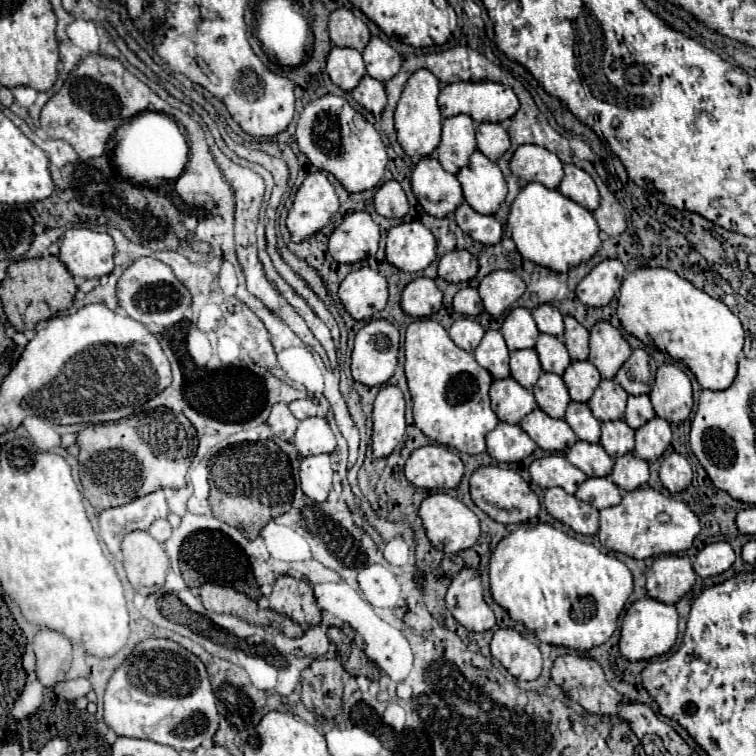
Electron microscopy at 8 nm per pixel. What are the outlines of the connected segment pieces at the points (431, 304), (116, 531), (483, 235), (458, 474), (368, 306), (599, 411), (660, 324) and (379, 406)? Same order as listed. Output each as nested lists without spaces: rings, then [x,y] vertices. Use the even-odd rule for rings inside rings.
[[[428,277],[410,281],[400,297],[400,307],[410,317],[432,317],[442,305],[442,293]]]
[[[154,491],[146,497],[138,497],[136,501],[130,501],[128,505],[118,505],[100,511],[98,515],[100,535],[108,545],[110,553],[116,555],[120,551],[120,543],[124,535],[138,529],[148,529],[152,521],[160,517],[168,517],[168,507],[164,493]]]
[[[462,203],[454,211],[454,219],[458,227],[468,233],[474,241],[482,245],[496,245],[502,239],[502,225],[494,215],[480,215],[468,203]]]
[[[426,445],[410,455],[404,471],[408,481],[416,487],[452,489],[458,487],[464,475],[464,465],[458,453],[442,445]]]
[[[362,267],[358,271],[352,271],[340,283],[338,297],[346,311],[352,315],[352,319],[366,321],[386,307],[388,301],[386,279],[378,271]]]
[[[602,379],[598,389],[594,391],[592,399],[588,401],[588,407],[600,423],[616,421],[616,419],[624,417],[626,399],[628,399],[628,393],[620,387],[618,381]]]
[[[644,267],[630,273],[620,287],[618,319],[646,347],[652,341],[660,353],[668,353],[672,359],[684,363],[702,389],[722,391],[732,385],[744,345],[740,319],[722,301],[696,289],[674,271]]]
[[[386,385],[380,389],[372,411],[372,457],[388,457],[402,441],[406,429],[404,407],[404,395],[398,387]]]

